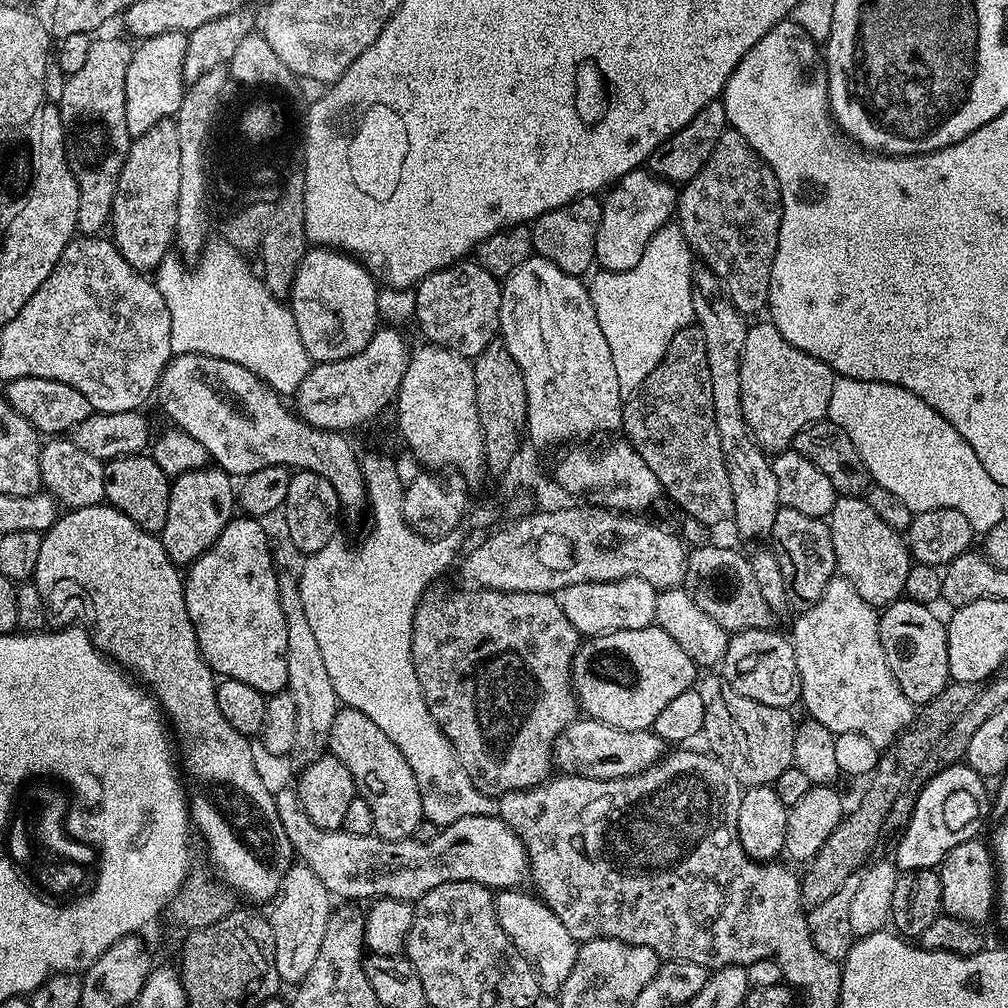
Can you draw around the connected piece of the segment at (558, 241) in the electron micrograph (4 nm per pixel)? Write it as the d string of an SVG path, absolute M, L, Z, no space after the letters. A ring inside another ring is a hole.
M590 195L579 196L577 200L542 214L530 224L533 253L554 262L554 266L566 274L583 277L593 267L596 258L596 239L603 209L603 203L595 195Z

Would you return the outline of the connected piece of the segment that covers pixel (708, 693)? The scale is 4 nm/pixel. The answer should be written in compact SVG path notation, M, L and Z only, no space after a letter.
M716 674L705 675L708 677L698 684L702 707L706 709L702 736L708 739L711 755L721 760L742 786L775 785L778 774L793 767L798 725L796 720L792 721L793 713L787 708L754 702L754 698L738 694L719 675L712 675Z

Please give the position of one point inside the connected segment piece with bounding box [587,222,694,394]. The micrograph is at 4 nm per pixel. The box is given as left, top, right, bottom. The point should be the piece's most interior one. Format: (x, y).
(640, 309)

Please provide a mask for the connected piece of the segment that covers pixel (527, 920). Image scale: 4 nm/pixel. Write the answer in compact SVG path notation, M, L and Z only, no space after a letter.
M515 887L497 891L492 905L498 922L502 930L506 930L510 942L518 951L534 957L534 971L537 980L540 981L541 993L545 997L555 997L562 982L566 982L567 975L574 968L578 941L572 937L570 930L566 930L566 926L562 926L558 914L554 914L554 910L544 905L538 896L520 891L524 890Z

